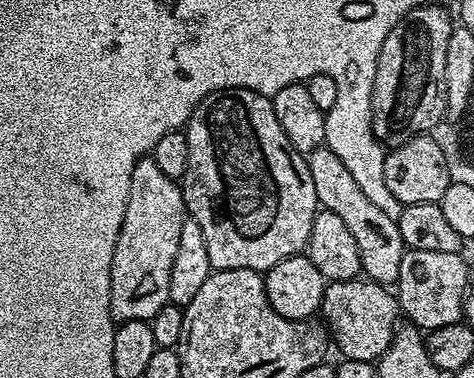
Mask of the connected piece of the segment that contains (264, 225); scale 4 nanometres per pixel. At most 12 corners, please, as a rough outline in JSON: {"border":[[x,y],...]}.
{"border":[[212,91],[183,130],[213,271],[308,248],[308,158],[270,96]]}

